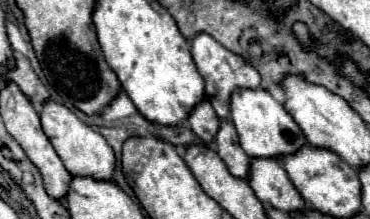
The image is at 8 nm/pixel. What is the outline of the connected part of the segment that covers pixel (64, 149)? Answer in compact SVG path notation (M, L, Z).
M45 102L39 116L41 116L43 132L47 134L55 152L59 154L65 168L73 176L83 176L83 178L89 176L89 178L95 178L95 180L113 180L115 154L101 134L97 134L87 124L83 124L71 110L67 110L61 104L55 104L55 102Z

